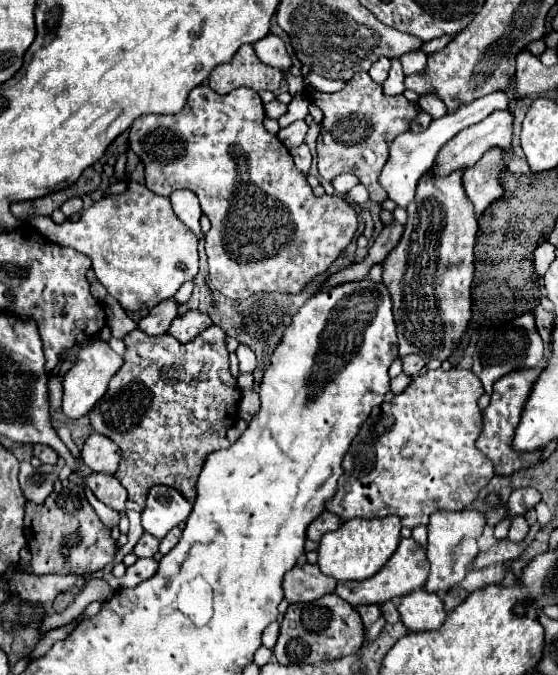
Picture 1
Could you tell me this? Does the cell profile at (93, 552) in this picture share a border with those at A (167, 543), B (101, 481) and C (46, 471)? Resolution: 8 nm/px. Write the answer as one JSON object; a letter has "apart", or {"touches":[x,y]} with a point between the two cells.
{"A":"apart","B":{"touches":[75,481]},"C":{"touches":[50,492]}}

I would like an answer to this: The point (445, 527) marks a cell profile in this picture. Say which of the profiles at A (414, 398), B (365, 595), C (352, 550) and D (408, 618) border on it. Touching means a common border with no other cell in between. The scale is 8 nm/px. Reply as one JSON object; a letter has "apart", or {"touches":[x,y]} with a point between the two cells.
{"A":{"touches":[447,510]},"B":{"touches":[427,569]},"C":"apart","D":{"touches":[432,591]}}

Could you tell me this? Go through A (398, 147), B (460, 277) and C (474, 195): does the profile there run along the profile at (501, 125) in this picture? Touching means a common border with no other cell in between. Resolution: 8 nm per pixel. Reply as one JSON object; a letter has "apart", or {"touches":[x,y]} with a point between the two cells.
{"A":{"touches":[461,131]},"B":{"touches":[446,174]},"C":{"touches":[484,154]}}

